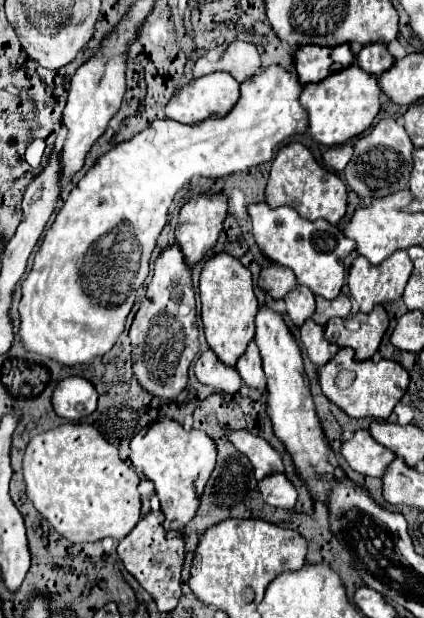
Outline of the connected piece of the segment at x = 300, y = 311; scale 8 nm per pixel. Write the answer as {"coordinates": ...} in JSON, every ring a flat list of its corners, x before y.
{"coordinates":[[297,285,285,295,283,301,287,305,287,315,295,325,301,325,301,321,309,319,315,311,315,297,305,285]]}

